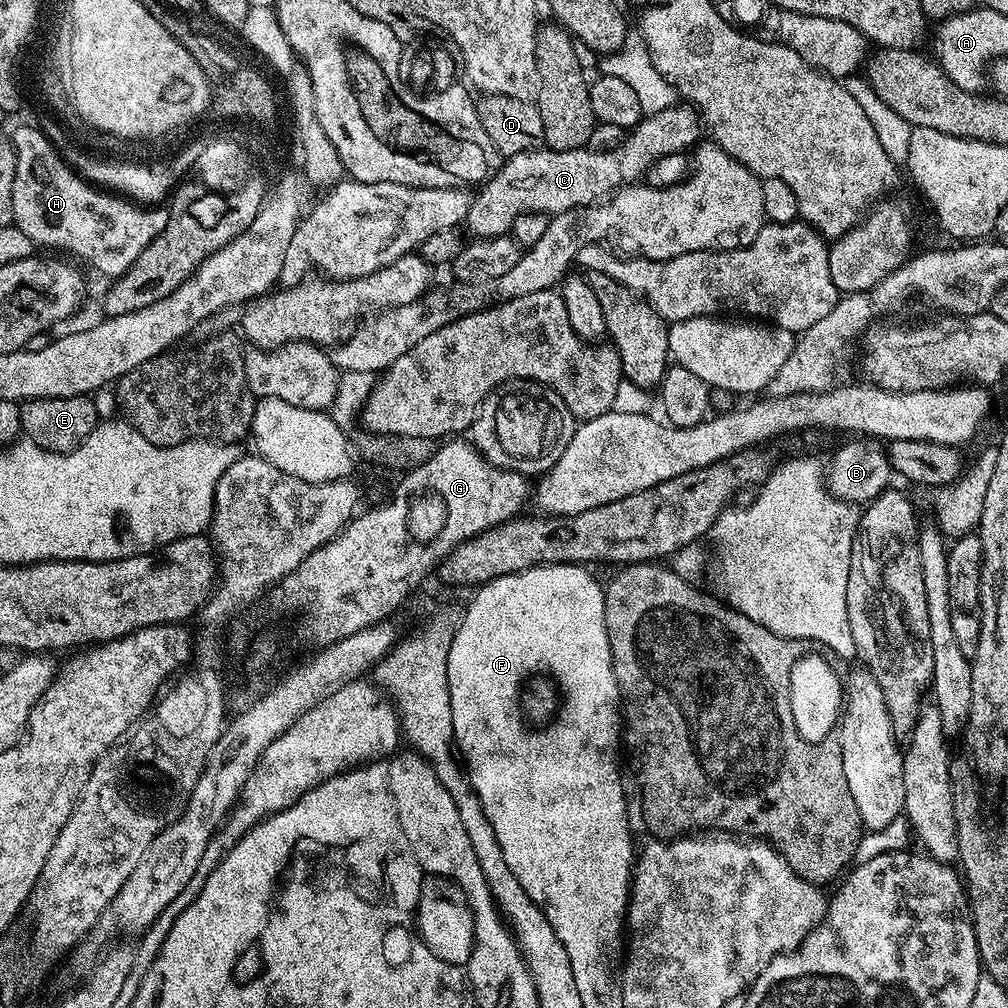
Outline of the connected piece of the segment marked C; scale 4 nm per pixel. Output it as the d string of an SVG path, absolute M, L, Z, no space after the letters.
M677 102L658 114L644 116L625 135L622 146L614 150L596 152L587 146L554 150L541 146L514 154L501 163L489 180L484 181L477 191L481 192L472 196L466 228L476 238L506 236L511 233L514 218L527 212L555 214L571 208L589 207L629 184L643 181L650 166L654 166L662 154L688 152L701 139L700 132L702 121L699 111L687 102Z

